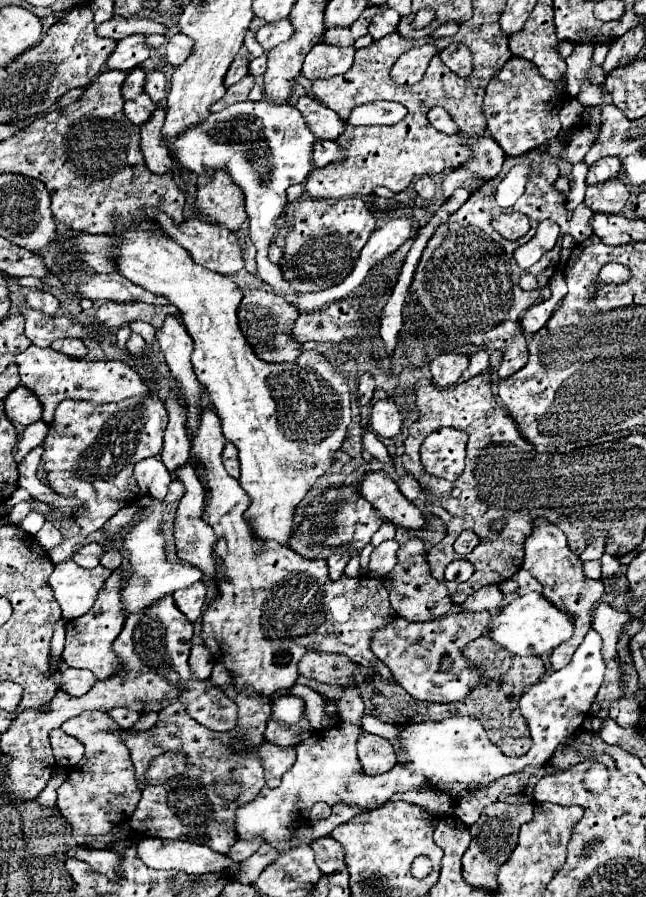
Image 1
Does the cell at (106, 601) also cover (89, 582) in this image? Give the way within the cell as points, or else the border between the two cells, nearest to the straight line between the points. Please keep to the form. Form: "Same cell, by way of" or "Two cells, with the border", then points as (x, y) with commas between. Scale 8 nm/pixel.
Two cells, with the border (68, 621), (84, 616), (93, 607), (107, 578), (112, 576), (112, 571)

